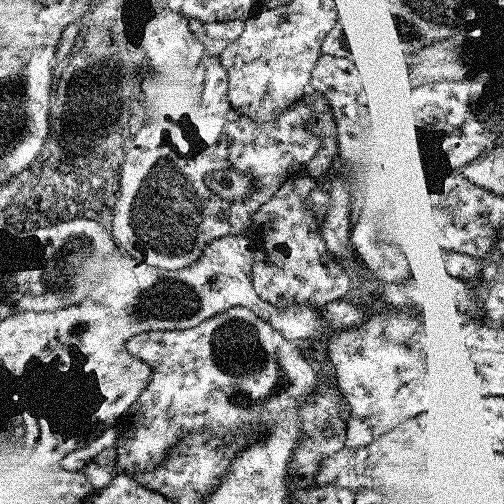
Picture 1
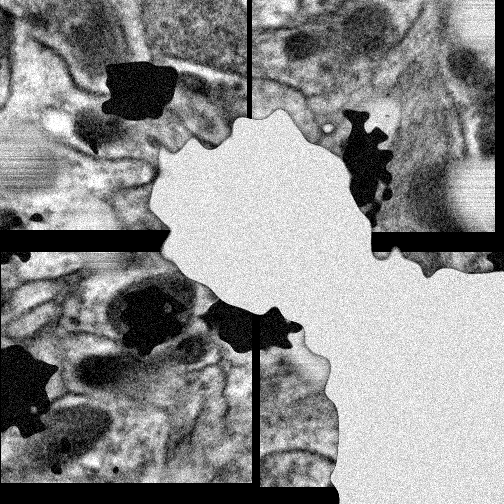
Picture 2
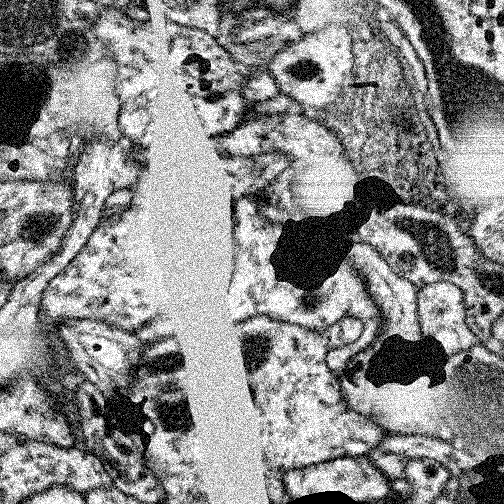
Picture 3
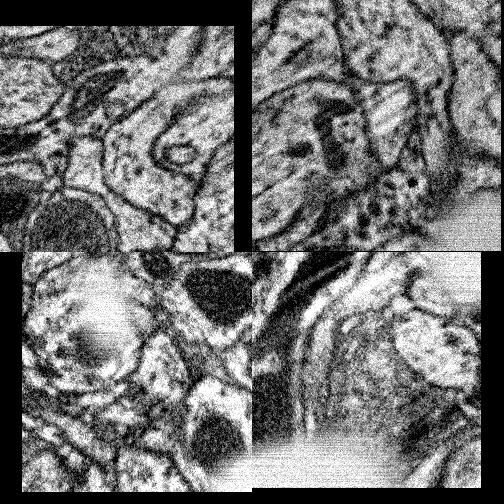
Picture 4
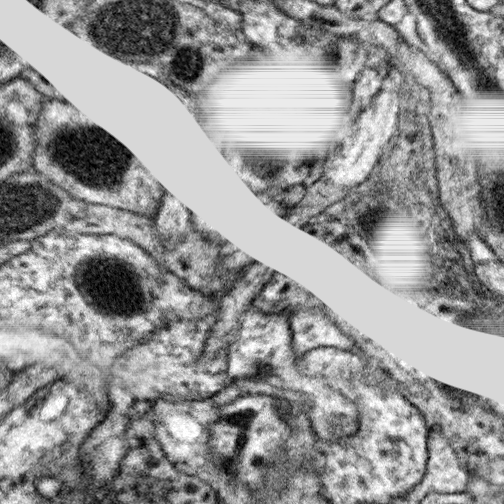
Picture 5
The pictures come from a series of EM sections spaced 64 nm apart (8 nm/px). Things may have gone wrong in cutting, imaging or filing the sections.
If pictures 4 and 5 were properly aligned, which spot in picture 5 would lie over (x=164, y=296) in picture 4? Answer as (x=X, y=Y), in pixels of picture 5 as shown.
(x=192, y=104)

